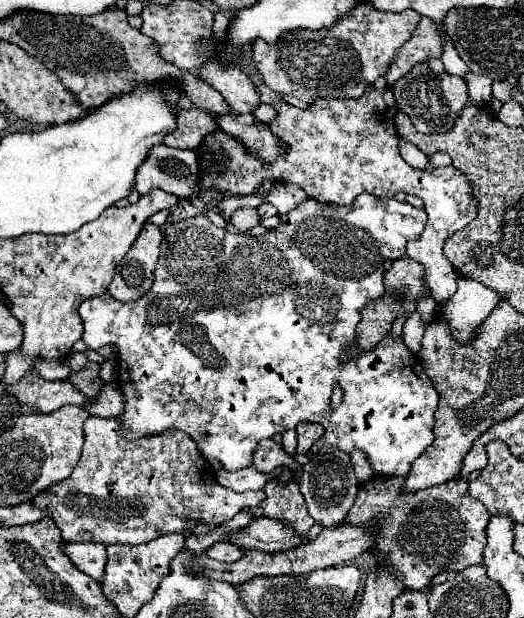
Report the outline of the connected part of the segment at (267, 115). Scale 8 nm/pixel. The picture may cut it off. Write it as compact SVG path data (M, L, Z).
M259 104L259 106L253 110L253 116L255 116L259 122L269 124L269 122L275 118L275 112L273 112L273 108L267 106L267 104Z

